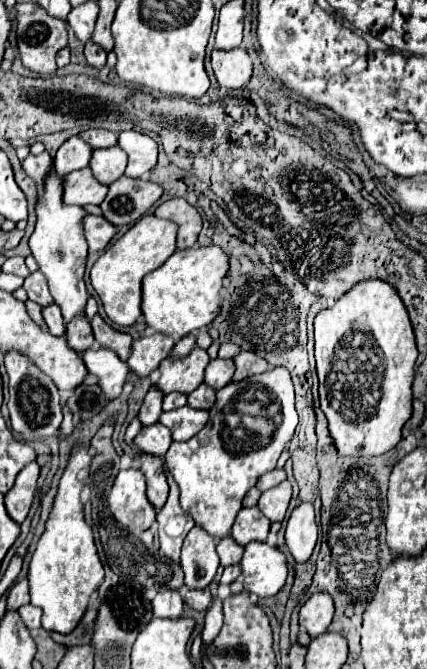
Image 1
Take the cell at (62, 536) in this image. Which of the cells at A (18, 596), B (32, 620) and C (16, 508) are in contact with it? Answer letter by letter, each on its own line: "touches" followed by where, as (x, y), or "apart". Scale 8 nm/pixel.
A: touches (29, 590)
B: touches (41, 612)
C: apart

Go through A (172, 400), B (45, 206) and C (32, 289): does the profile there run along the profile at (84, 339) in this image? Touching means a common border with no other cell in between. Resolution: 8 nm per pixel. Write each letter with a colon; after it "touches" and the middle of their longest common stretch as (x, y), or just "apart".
A: apart
B: touches (74, 317)
C: apart

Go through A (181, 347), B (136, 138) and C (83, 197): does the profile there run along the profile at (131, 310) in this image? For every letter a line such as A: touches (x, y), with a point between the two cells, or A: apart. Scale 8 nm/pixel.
A: apart
B: apart
C: apart

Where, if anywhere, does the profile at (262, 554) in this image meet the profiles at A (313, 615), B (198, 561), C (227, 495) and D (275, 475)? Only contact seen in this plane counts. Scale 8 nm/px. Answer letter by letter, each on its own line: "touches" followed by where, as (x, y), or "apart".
A: apart
B: apart
C: apart
D: apart

